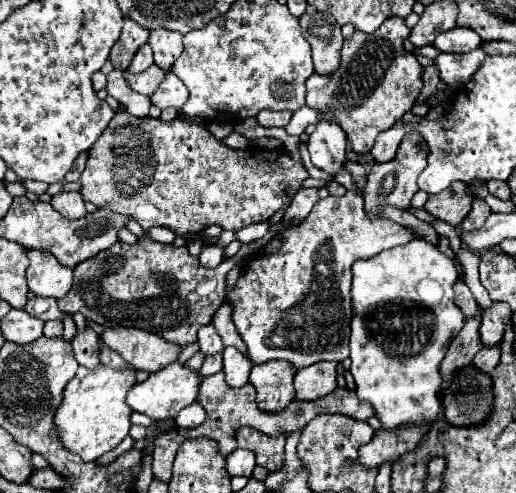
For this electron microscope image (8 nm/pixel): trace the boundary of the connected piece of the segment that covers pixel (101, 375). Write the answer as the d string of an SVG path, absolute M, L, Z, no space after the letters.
M79 366L73 380L63 390L63 402L55 410L55 430L65 450L79 454L83 462L95 462L105 452L113 450L131 428L131 408L125 404L125 396L135 384L135 370L111 370L101 366L99 370L87 370Z

